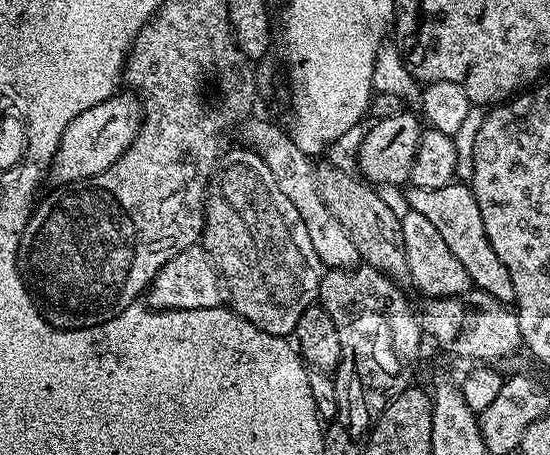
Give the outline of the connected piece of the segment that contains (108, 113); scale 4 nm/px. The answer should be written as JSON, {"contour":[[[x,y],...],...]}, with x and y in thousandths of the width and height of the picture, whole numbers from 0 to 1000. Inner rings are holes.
{"contour":[[[211,202],[207,213],[176,226],[176,235],[162,235],[162,244],[147,244],[147,253],[118,279],[118,297],[111,297],[111,314],[100,330],[89,374],[91,396],[100,396],[102,409],[129,407],[136,398],[184,385],[184,376],[205,367],[205,358],[227,341],[260,275],[260,235],[244,202],[224,202]]]}

